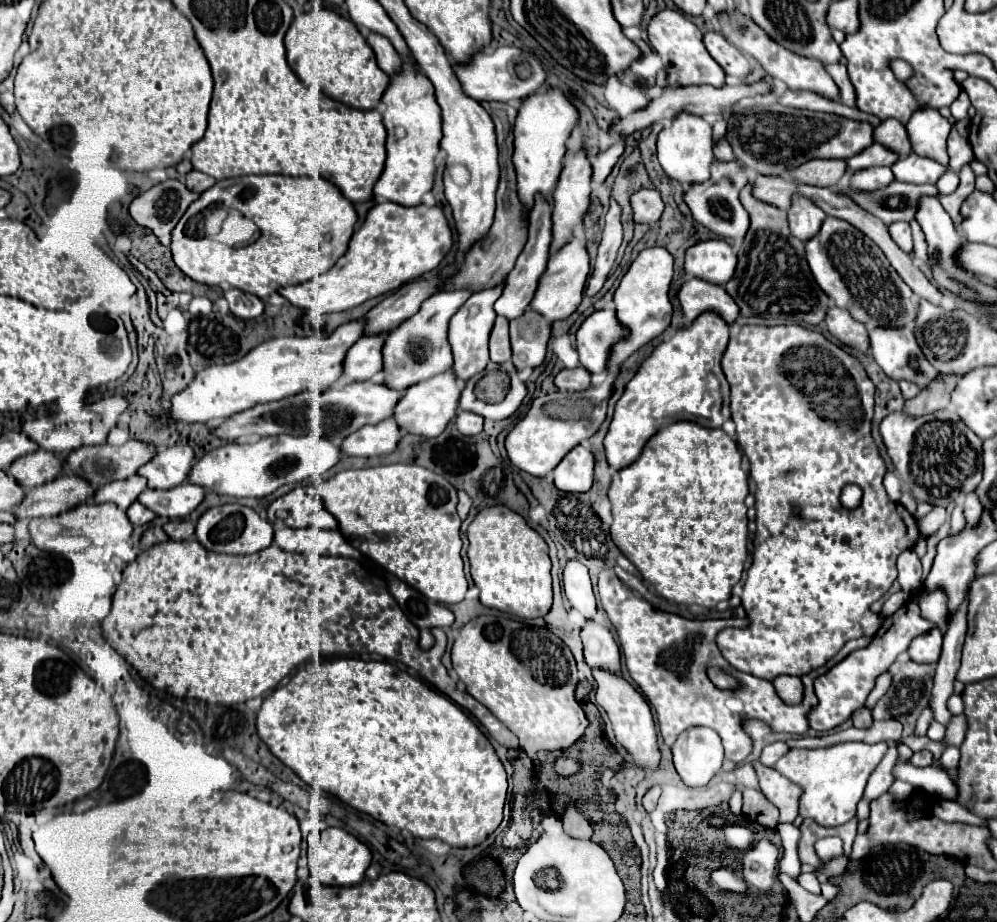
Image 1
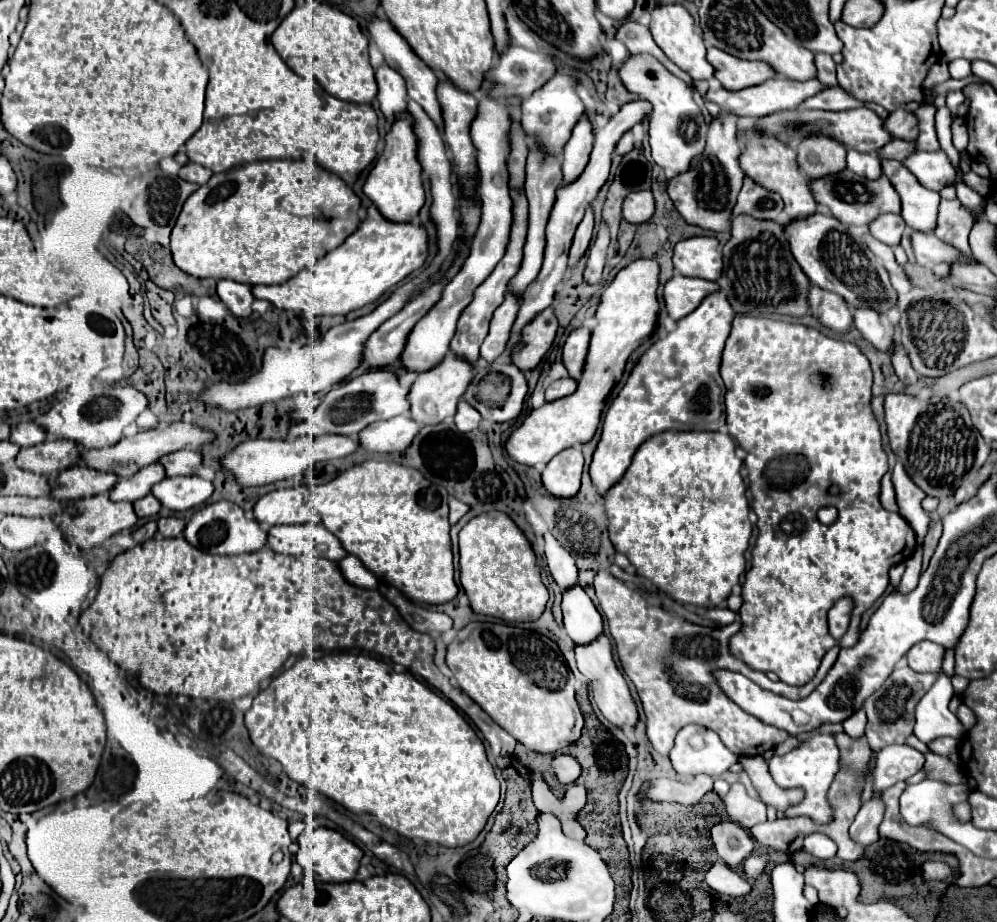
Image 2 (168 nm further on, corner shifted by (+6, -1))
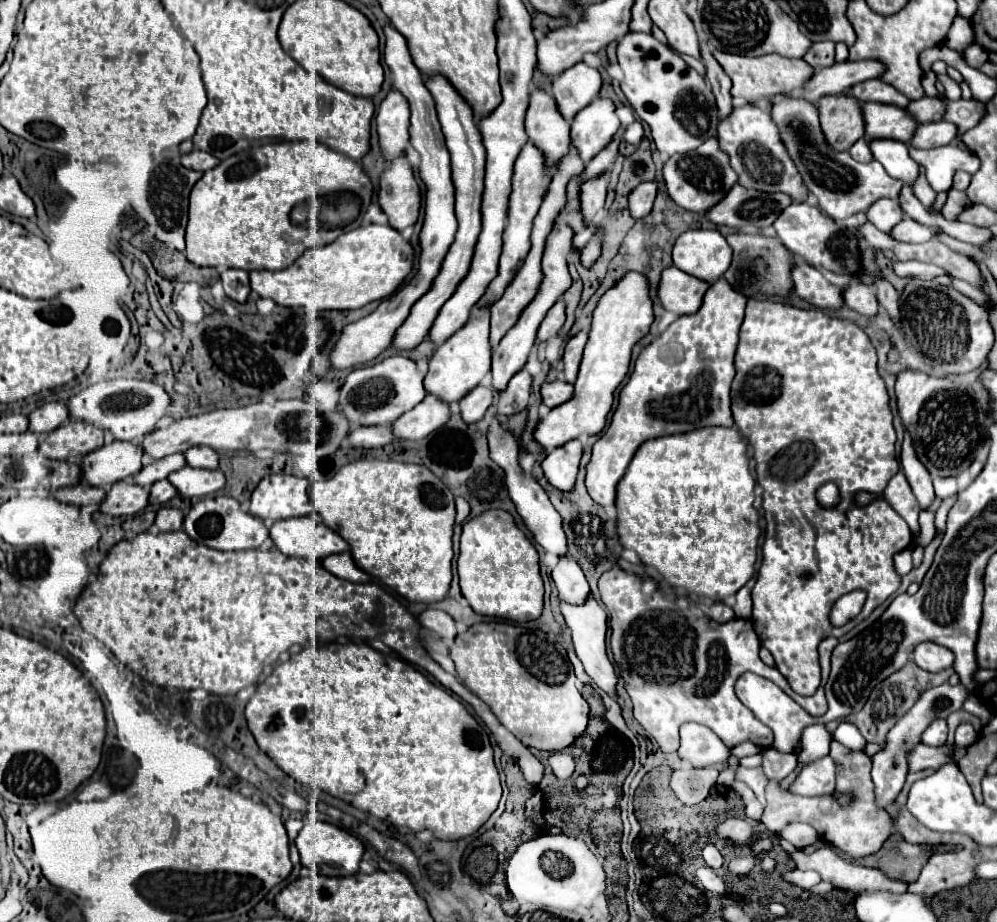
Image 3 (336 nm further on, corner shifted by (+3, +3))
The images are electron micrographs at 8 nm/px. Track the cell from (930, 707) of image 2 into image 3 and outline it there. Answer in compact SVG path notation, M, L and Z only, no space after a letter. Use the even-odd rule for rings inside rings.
M935 720L925 732L923 732L923 744L927 746L943 746L947 740L947 722Z

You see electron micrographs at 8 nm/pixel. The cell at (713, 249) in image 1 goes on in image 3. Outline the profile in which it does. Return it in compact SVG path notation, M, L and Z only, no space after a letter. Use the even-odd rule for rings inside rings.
M689 230L673 244L673 264L713 284L731 264L731 246L717 230Z

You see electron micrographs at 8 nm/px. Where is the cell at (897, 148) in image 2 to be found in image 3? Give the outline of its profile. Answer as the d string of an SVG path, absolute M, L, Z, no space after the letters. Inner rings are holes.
M939 120L939 122L927 122L921 124L913 136L913 140L909 142L909 146L917 146L917 148L939 148L939 146L947 146L957 138L957 126L947 122L947 120Z

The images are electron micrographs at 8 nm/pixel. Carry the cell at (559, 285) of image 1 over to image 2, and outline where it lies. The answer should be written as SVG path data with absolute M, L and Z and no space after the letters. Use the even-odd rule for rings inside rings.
M588 208L576 230L572 246L570 246L570 266L578 264L578 260L586 254L586 250L590 246L590 238L592 238L592 228L594 228L594 216L592 216L592 210Z

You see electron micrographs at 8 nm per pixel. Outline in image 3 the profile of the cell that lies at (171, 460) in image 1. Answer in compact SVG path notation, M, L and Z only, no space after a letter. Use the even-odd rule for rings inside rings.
M193 446L185 452L187 464L193 468L217 469L219 468L219 454L207 446Z

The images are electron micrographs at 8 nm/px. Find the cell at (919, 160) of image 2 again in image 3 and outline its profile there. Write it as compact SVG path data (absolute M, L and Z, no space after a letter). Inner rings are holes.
M955 144L939 146L933 150L921 150L909 146L909 154L917 164L925 166L927 180L937 194L947 192L951 188L955 170L965 170L969 174L975 174L981 168L977 154L969 150L961 150Z

